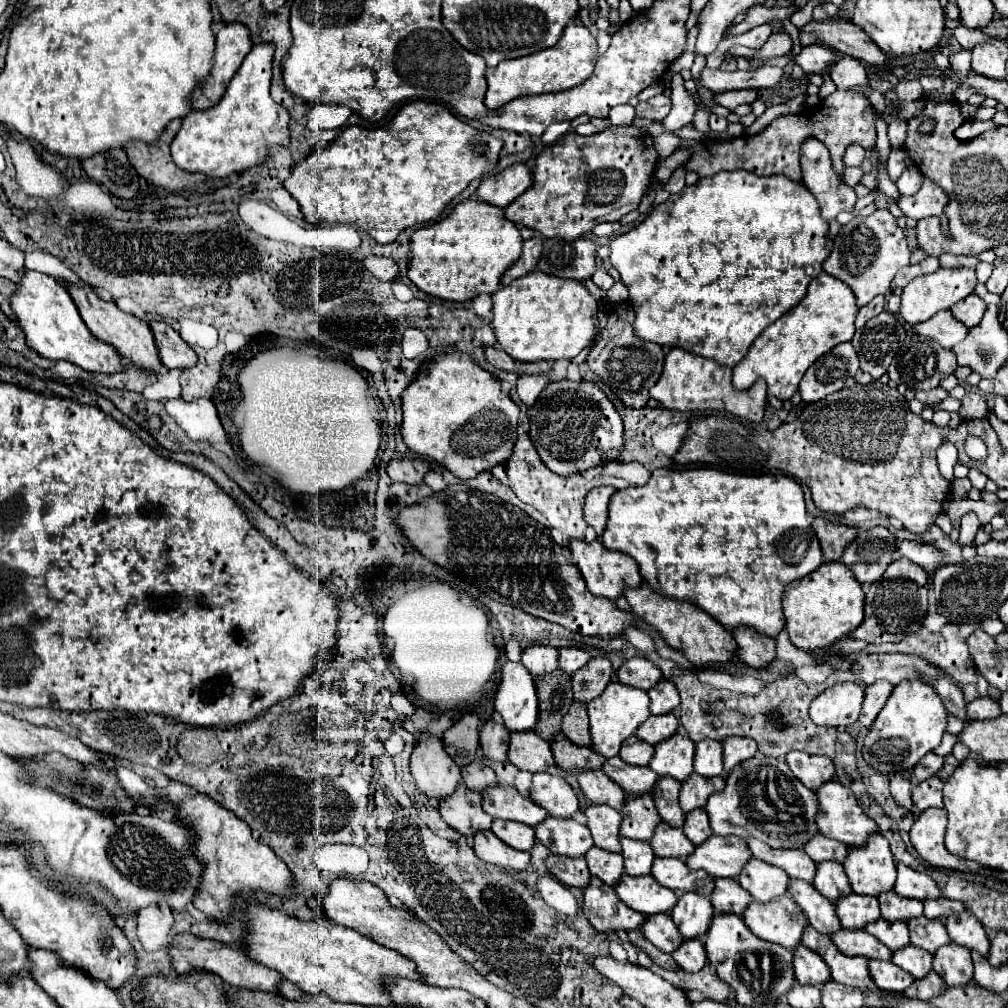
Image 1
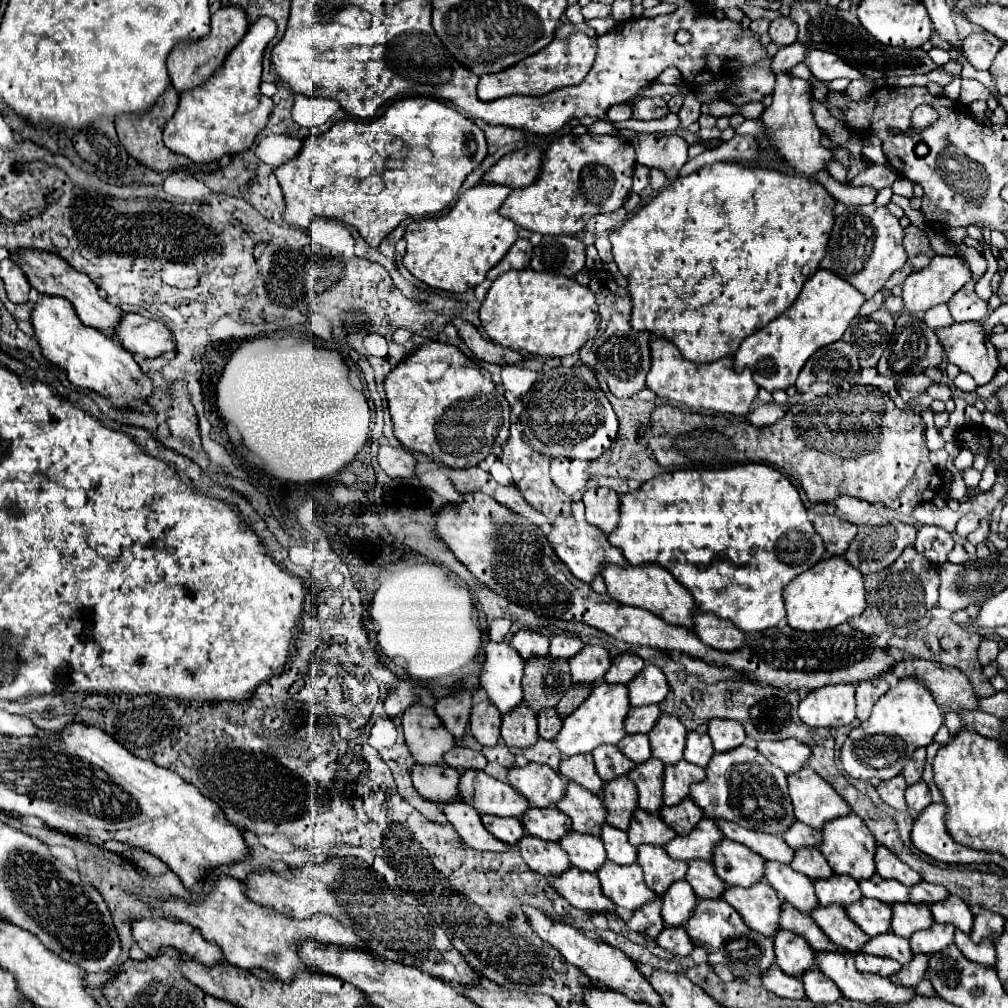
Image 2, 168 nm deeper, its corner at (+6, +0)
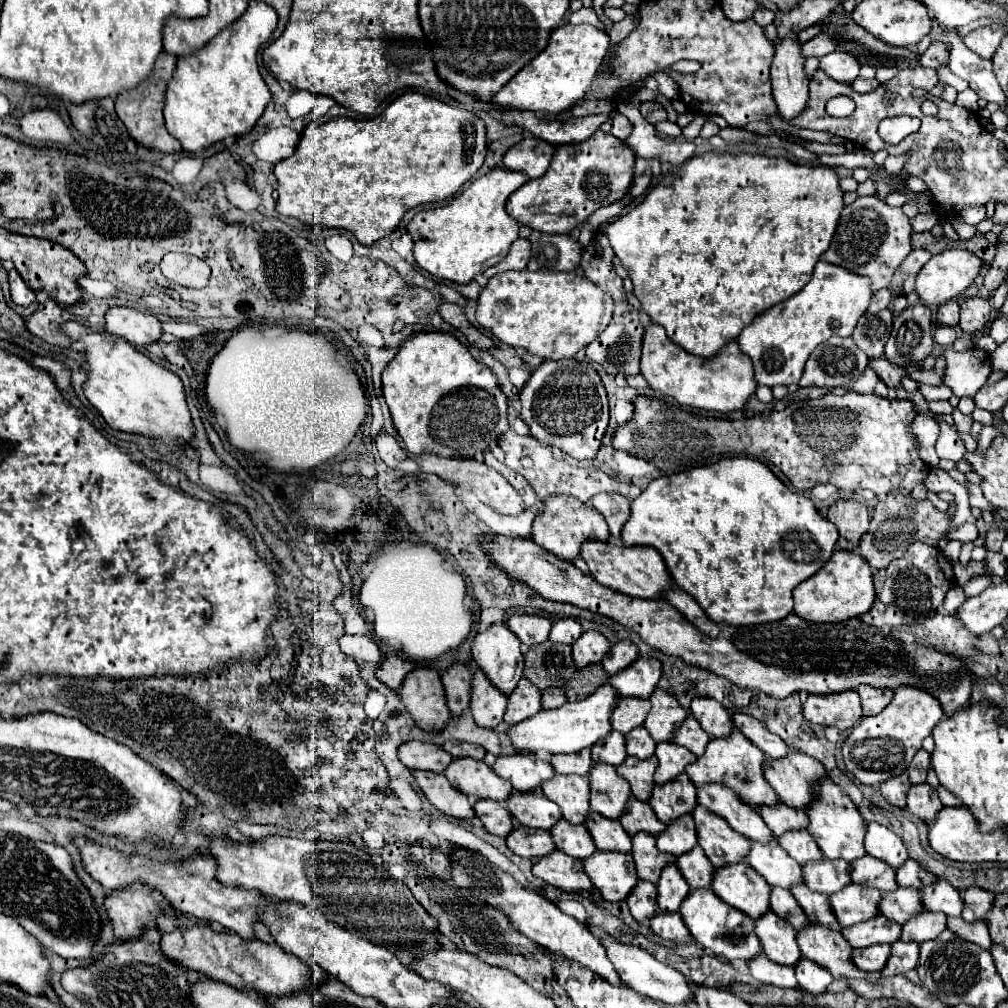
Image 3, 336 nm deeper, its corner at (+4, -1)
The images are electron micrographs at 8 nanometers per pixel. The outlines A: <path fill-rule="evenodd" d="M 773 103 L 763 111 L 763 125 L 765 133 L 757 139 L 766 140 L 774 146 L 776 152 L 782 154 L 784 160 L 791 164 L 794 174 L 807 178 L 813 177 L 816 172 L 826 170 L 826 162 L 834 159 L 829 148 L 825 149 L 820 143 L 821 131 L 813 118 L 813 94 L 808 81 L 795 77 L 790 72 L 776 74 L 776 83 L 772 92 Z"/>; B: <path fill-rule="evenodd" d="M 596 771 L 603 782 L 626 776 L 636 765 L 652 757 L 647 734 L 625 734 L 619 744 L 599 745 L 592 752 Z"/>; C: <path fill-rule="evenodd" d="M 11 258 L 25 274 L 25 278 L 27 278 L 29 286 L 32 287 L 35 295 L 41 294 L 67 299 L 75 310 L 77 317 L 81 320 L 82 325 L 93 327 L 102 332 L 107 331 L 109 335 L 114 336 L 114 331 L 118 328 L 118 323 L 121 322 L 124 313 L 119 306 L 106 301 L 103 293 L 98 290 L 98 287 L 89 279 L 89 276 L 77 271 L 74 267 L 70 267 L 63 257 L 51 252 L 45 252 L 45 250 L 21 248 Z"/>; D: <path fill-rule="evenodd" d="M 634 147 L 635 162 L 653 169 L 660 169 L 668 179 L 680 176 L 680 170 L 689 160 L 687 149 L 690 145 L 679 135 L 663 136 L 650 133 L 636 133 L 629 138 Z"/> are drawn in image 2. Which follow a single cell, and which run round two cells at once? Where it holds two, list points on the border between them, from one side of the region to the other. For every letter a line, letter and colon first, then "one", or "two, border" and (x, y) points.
A: one
B: two, border (617, 746), (626, 756), (636, 764)
C: one
D: one

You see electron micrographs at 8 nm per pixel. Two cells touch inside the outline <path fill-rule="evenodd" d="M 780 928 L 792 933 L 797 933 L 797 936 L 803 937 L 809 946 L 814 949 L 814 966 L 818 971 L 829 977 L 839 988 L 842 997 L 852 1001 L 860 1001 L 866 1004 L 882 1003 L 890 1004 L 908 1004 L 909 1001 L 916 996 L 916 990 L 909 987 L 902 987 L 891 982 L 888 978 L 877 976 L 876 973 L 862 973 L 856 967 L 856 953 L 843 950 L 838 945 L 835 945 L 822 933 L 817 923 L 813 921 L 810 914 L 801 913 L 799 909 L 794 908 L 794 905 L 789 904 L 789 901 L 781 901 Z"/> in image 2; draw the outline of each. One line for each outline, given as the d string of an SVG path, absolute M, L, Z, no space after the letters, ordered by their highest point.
M781 901L780 928L792 933L797 933L797 936L803 937L809 946L816 952L825 951L844 951L838 945L835 945L822 933L817 923L813 921L810 914L801 913L799 909L794 908L794 905L789 904L789 901Z
M848 950L815 951L814 966L837 985L842 997L852 1001L860 1001L866 1004L908 1004L916 996L916 990L913 990L913 988L894 984L890 979L877 976L876 973L862 973L856 967L855 957L856 953L849 952Z

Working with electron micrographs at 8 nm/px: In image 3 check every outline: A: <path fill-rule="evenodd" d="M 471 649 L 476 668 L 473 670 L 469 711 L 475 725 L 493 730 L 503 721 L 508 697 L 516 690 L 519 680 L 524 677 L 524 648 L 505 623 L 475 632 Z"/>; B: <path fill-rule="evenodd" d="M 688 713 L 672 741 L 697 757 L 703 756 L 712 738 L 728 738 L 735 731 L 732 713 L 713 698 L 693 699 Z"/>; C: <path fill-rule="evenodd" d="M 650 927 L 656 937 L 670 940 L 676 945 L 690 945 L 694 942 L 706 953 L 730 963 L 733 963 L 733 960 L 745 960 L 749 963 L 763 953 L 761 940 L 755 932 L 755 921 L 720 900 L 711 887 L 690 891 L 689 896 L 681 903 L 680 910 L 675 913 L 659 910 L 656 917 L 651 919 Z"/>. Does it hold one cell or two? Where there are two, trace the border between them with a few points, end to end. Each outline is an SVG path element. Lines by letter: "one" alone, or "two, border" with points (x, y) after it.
A: two, border (476, 668), (497, 689), (508, 696)
B: two, border (689, 713), (700, 726), (712, 737)
C: two, border (678, 911), (686, 926), (693, 941)

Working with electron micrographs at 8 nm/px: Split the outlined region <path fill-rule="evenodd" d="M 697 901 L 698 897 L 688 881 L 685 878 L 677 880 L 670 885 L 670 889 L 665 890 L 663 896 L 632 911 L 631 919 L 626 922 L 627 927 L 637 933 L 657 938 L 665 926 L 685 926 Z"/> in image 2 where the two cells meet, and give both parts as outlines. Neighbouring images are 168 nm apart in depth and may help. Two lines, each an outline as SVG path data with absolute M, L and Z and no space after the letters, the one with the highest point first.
M685 878L675 881L662 896L661 917L666 926L679 928L685 926L693 914L698 897Z
M658 896L656 900L649 901L649 904L632 911L631 919L626 922L628 929L637 933L645 933L651 938L657 938L666 926L661 917L661 909L662 896Z

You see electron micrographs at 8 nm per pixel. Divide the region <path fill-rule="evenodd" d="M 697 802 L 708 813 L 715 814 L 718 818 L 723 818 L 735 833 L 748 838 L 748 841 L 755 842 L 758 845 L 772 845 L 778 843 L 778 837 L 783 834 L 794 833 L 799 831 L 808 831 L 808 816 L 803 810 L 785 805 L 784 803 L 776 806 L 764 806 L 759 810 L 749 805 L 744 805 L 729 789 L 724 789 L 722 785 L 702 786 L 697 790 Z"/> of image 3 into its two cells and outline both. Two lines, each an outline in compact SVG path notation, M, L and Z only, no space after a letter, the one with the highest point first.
M722 785L702 786L697 790L697 802L708 813L723 818L735 833L748 838L748 841L758 845L772 845L778 843L778 837L771 827L760 816L759 810L744 805L729 789Z
M784 803L760 807L759 813L777 837L787 833L808 831L807 813Z

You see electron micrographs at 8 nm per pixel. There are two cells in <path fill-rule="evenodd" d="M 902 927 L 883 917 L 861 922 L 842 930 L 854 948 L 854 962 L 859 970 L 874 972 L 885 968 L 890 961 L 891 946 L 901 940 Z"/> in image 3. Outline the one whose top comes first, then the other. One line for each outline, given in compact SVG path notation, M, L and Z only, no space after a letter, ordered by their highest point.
M883 915L842 930L844 938L854 949L866 949L875 945L895 945L895 942L901 940L901 932L902 927Z
M875 945L866 949L854 949L854 962L859 970L874 972L885 968L890 961L891 946Z

